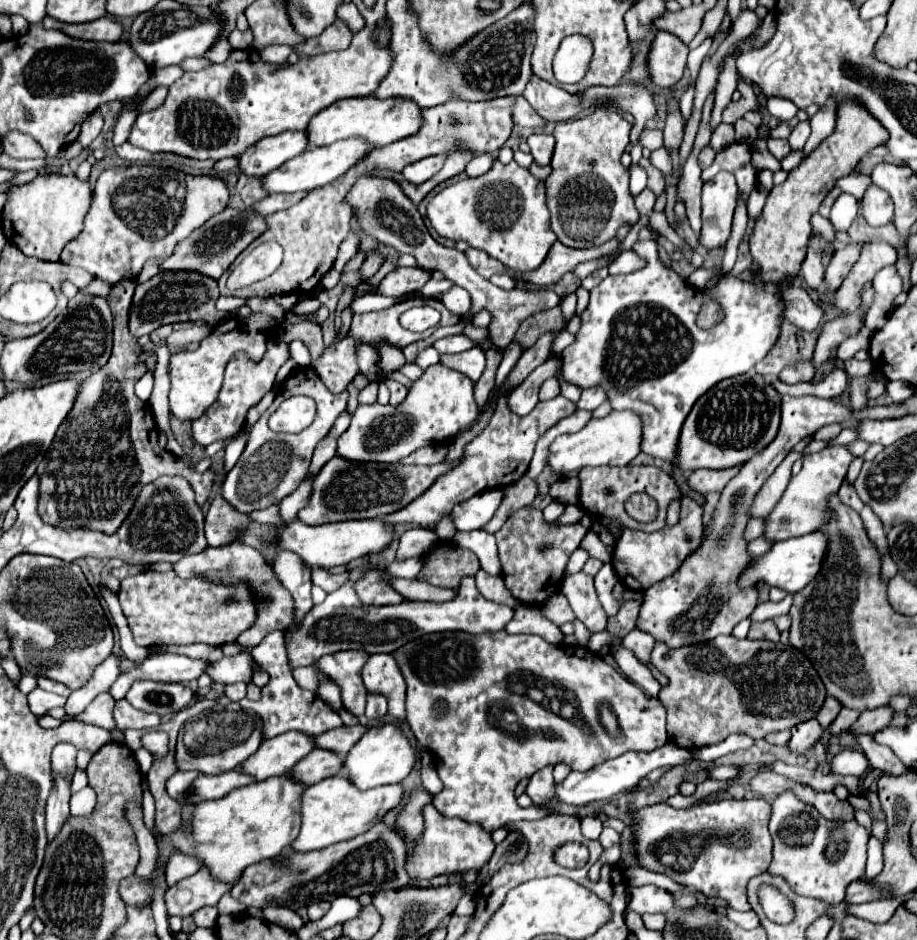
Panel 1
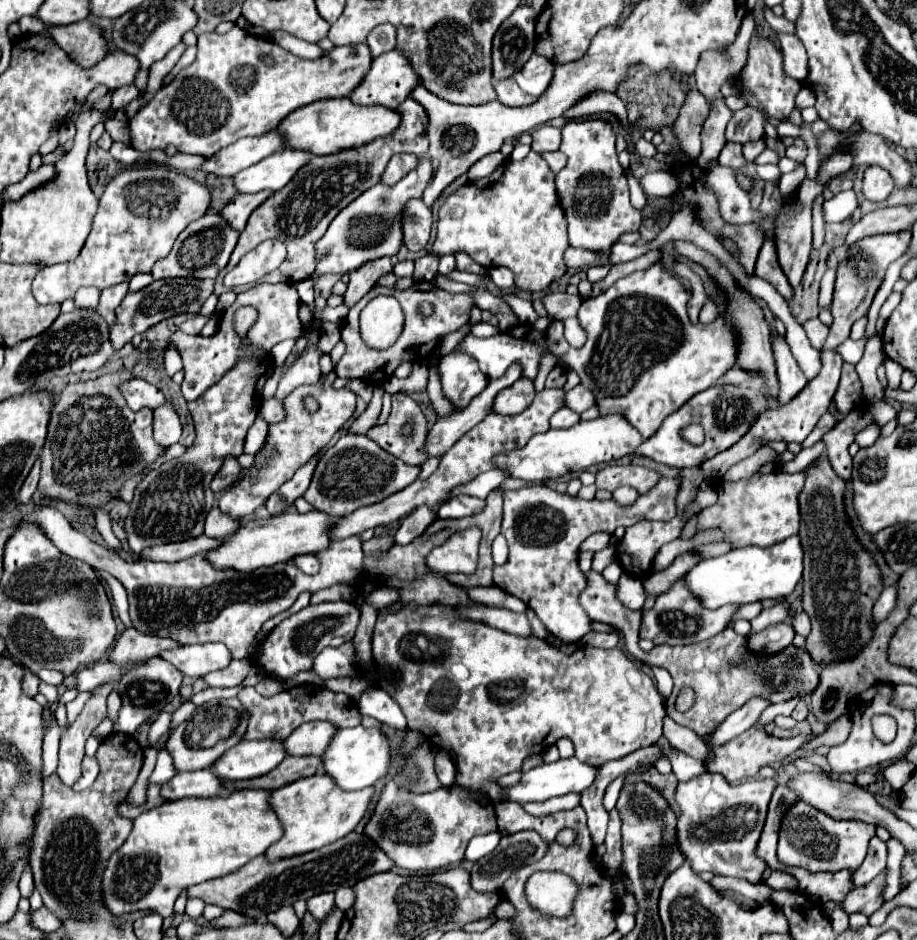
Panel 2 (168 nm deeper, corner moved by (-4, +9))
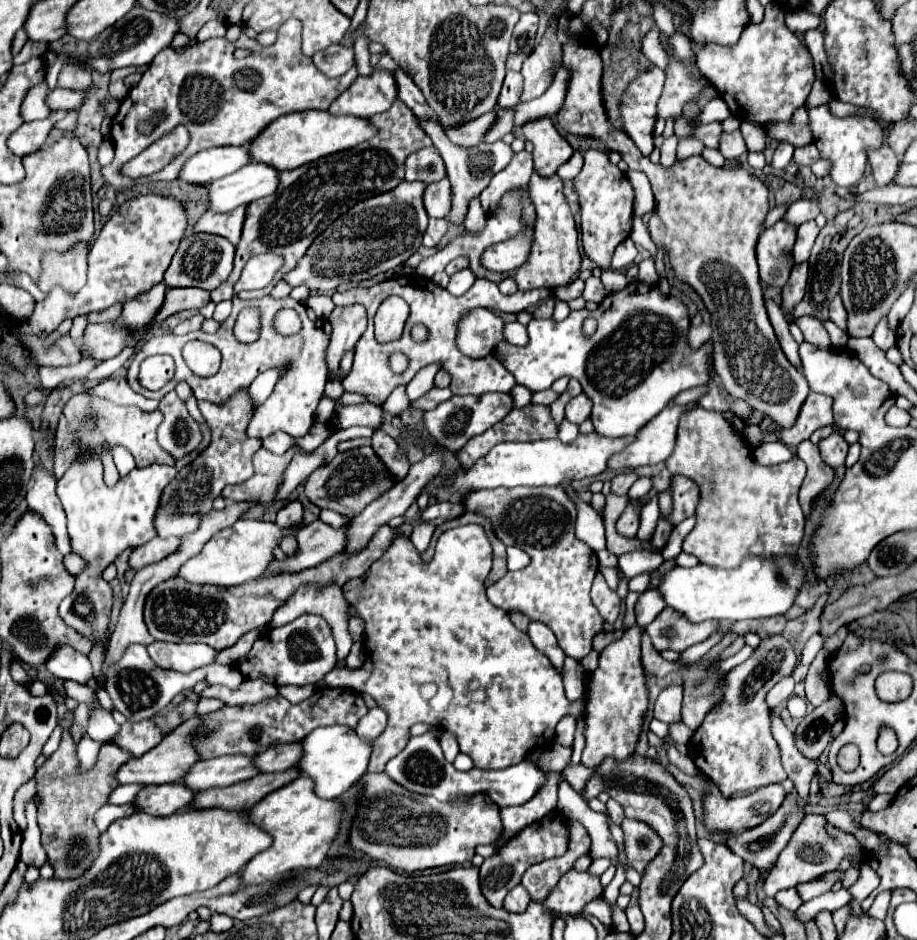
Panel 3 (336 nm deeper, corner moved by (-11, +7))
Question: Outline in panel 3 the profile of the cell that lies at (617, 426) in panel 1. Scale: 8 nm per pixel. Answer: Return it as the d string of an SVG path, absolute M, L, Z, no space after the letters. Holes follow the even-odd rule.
M579 433L573 443L561 443L561 439L541 439L531 443L499 443L493 447L483 459L479 459L469 471L459 469L459 475L453 483L455 489L477 491L477 489L495 489L495 487L541 487L541 485L561 485L573 479L585 479L599 475L607 469L607 461L621 453L629 443L633 443L633 435L621 439L607 439L605 435Z

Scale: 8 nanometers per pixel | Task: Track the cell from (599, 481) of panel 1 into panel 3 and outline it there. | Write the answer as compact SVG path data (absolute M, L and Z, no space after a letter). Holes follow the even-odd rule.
M625 471L625 473L619 473L611 479L611 491L617 493L617 495L627 495L629 487L635 483L637 479L637 473L635 471Z

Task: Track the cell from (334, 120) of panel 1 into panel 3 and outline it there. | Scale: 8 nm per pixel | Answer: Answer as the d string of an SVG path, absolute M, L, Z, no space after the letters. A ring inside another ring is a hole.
M305 111L305 113L289 113L277 121L273 121L259 137L249 145L251 161L273 165L279 171L297 169L309 161L317 161L319 157L355 147L367 139L373 139L377 129L369 119L363 117L347 117L347 115L331 115L329 111Z

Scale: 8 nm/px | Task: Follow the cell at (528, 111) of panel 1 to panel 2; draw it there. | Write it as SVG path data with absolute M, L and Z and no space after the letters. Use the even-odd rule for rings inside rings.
M510 77L510 79L502 79L498 83L494 83L498 101L508 105L508 107L522 107L522 105L532 105L536 101L536 97L530 97L528 93L524 93L518 83Z

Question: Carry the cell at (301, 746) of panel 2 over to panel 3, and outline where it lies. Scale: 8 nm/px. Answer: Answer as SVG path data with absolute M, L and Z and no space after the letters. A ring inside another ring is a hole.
M301 741L285 743L285 747L269 747L269 751L255 755L255 763L261 771L285 771L297 763L297 755L301 755Z

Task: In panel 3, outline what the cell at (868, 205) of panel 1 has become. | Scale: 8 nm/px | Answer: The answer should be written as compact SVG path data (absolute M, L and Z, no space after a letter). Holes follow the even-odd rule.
M883 145L877 151L869 151L869 163L871 163L873 179L877 187L887 187L893 175L899 171L899 161L895 153L889 149L889 145Z

